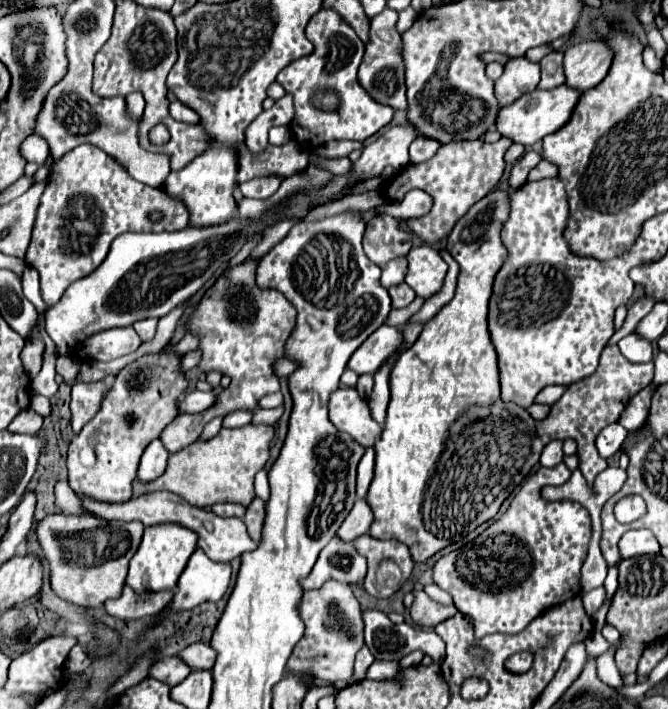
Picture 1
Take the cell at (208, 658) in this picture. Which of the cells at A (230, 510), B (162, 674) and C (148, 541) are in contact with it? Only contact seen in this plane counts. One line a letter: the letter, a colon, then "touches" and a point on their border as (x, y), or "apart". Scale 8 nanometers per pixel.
A: apart
B: touches (184, 661)
C: apart

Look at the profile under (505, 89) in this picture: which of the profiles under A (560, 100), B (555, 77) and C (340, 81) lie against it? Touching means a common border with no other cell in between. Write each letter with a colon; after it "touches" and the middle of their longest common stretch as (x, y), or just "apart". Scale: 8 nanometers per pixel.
A: touches (518, 98)
B: touches (539, 74)
C: apart

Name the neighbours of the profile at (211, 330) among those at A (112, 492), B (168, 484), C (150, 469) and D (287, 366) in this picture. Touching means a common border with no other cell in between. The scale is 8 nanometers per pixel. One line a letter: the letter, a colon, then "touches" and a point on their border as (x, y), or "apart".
A: touches (168, 425)
B: touches (184, 447)
C: touches (164, 445)
D: touches (274, 366)

